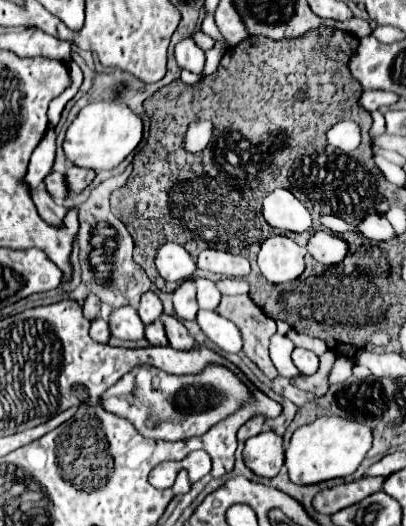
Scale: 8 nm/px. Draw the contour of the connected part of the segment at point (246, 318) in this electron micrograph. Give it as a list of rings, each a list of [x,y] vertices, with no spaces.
[[[222,296],[216,312],[230,322],[234,322],[242,336],[242,352],[260,368],[258,348],[260,348],[260,334],[262,332],[276,332],[276,322],[266,316],[252,298],[246,296]]]

